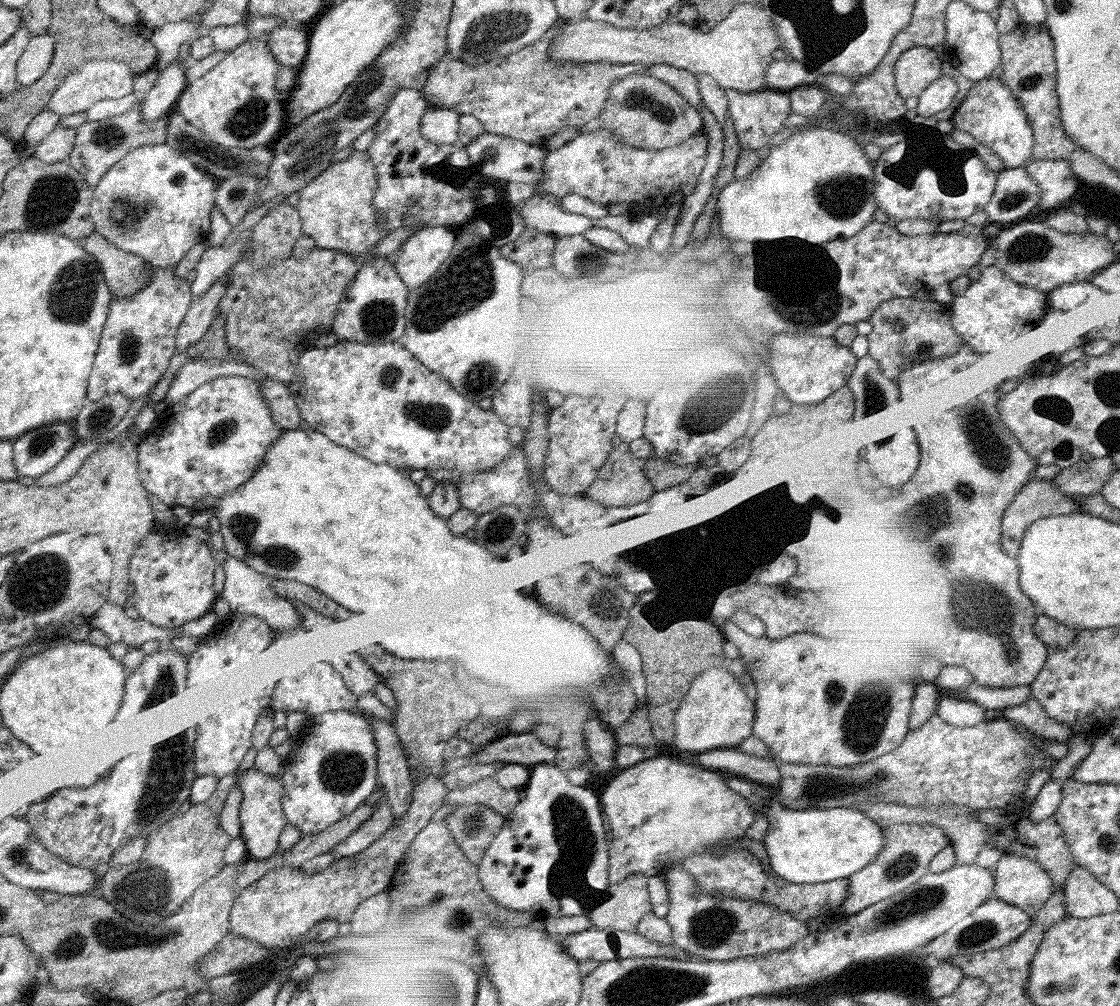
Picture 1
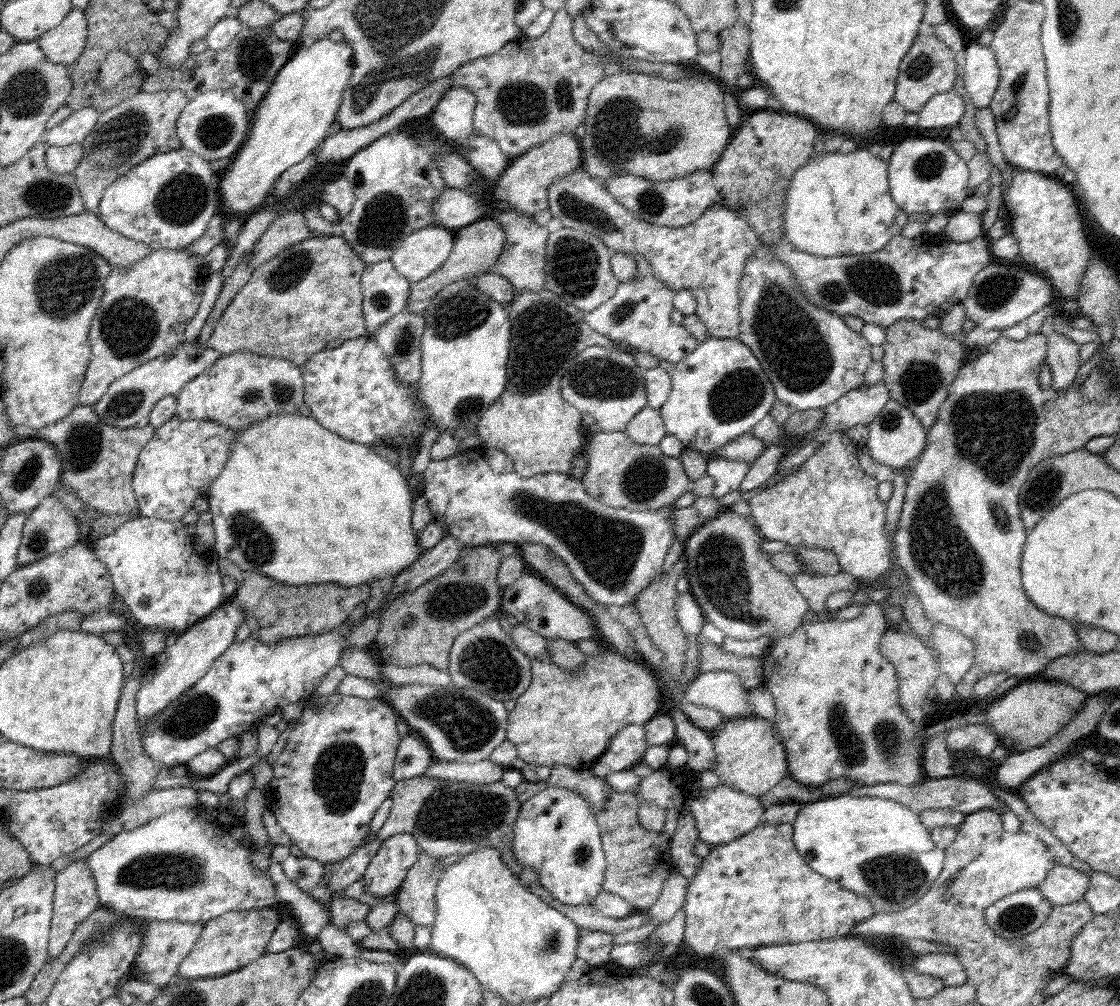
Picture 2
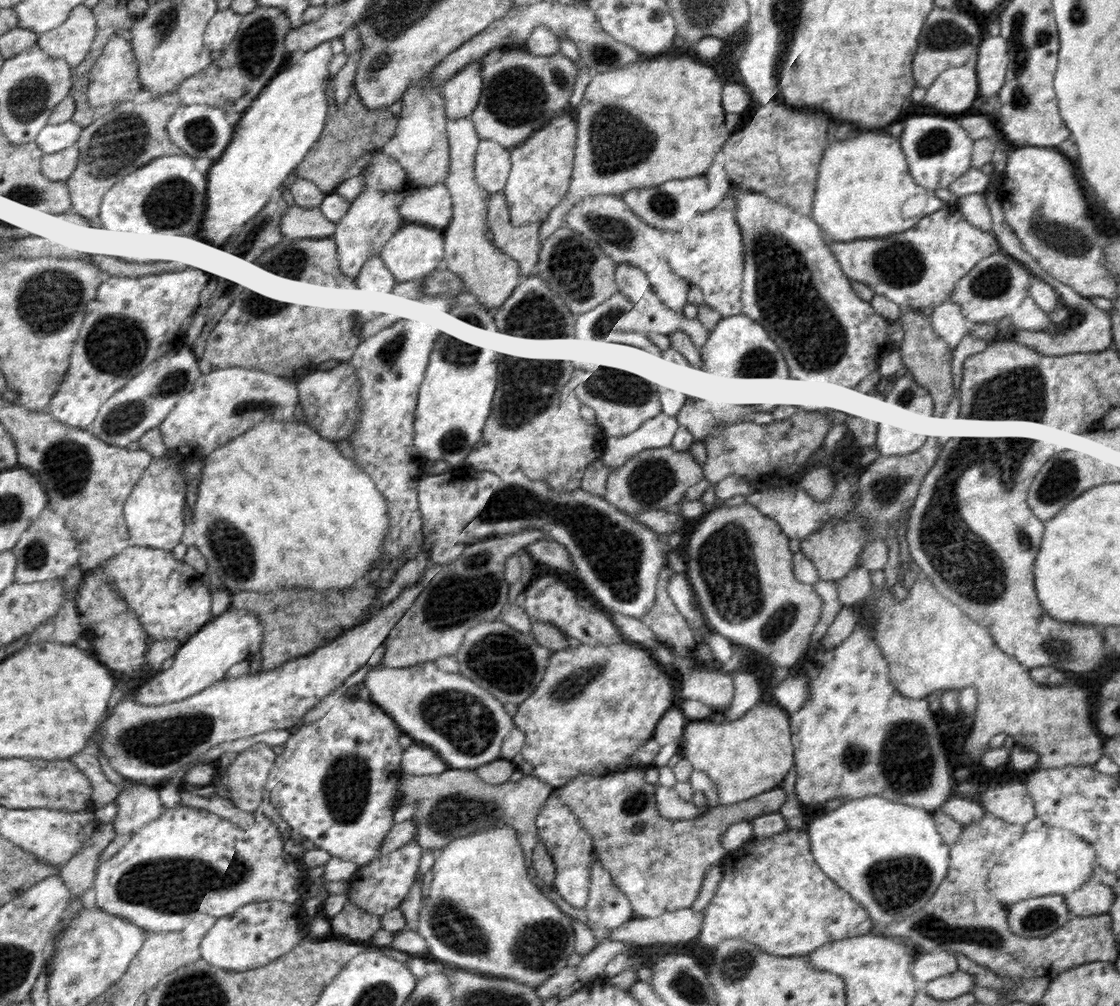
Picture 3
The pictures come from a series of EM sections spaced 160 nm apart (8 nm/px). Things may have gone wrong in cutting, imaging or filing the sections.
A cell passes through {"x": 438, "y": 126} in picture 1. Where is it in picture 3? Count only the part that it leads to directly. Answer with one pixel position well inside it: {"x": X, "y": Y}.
{"x": 462, "y": 94}

